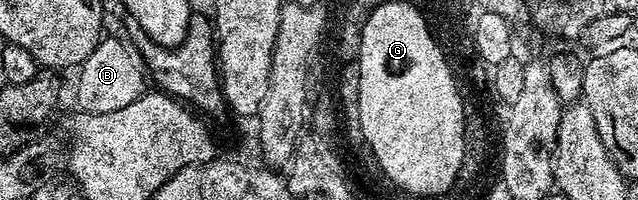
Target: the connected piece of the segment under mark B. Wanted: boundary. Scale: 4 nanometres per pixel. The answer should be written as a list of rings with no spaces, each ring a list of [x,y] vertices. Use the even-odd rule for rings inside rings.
[[[102,38],[89,56],[79,64],[77,75],[77,111],[87,115],[115,113],[140,95],[146,94],[147,72],[144,61],[124,38]]]

